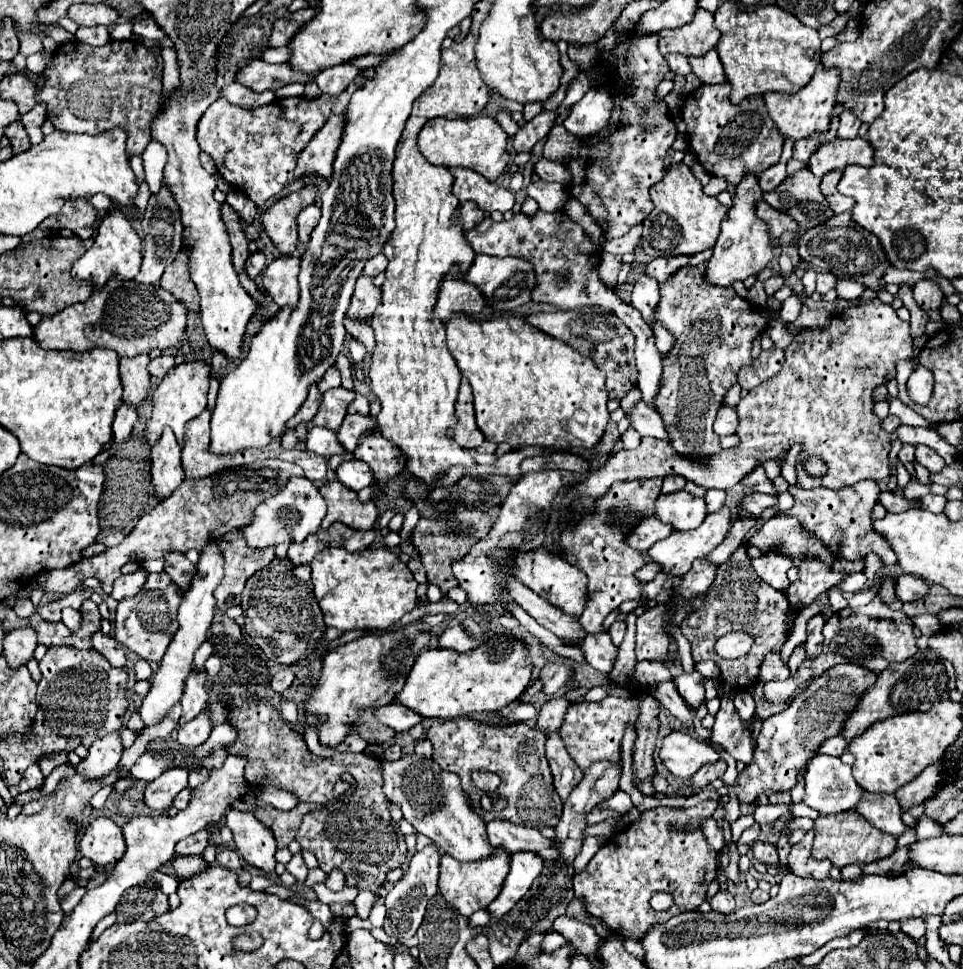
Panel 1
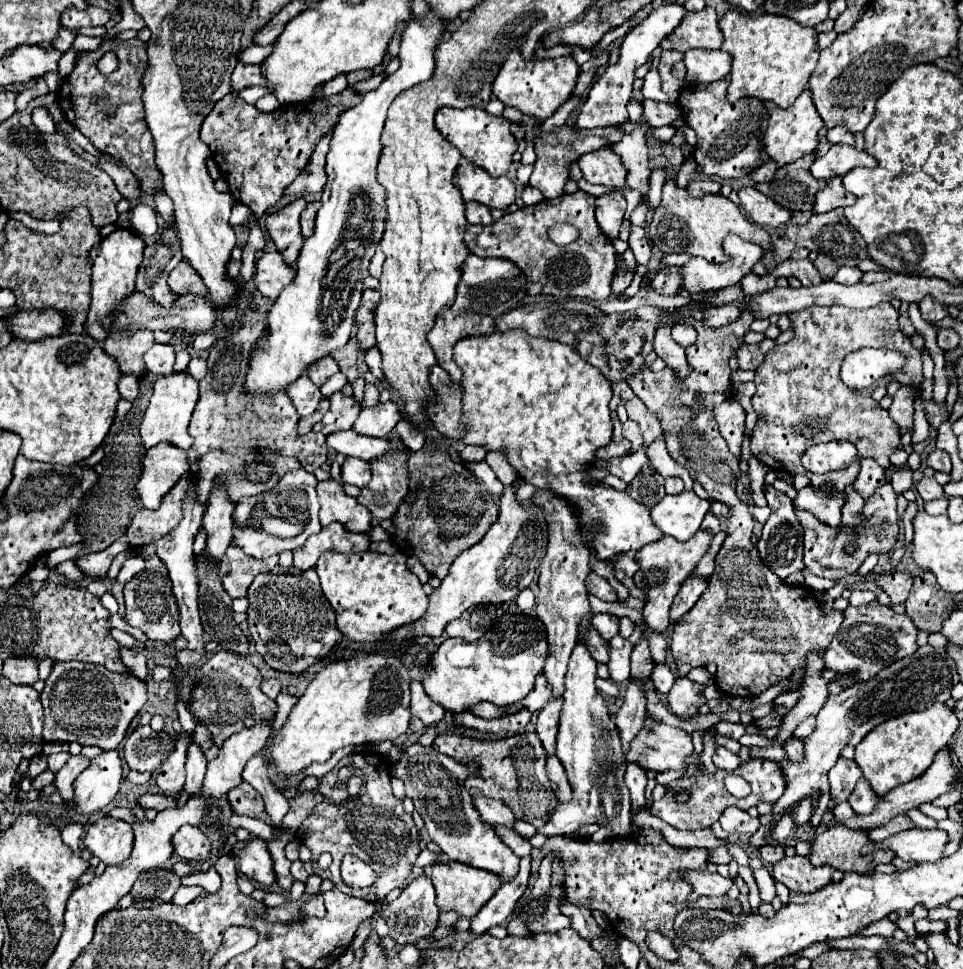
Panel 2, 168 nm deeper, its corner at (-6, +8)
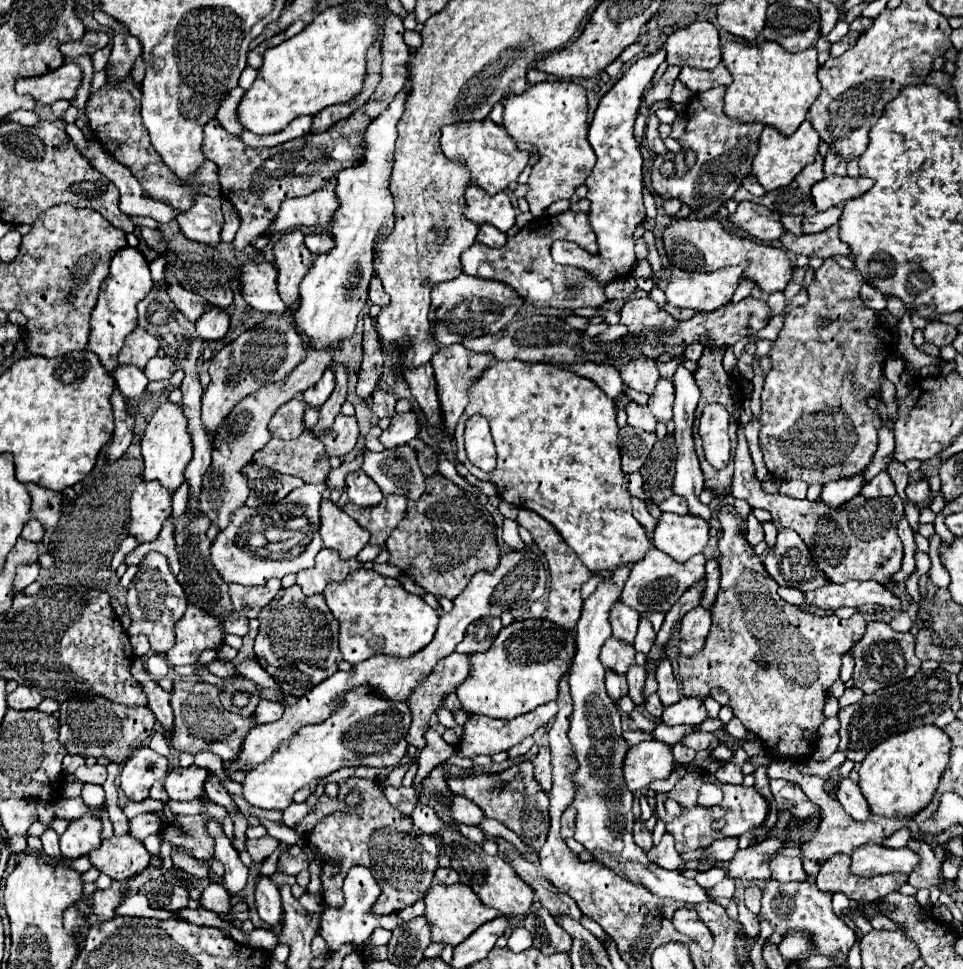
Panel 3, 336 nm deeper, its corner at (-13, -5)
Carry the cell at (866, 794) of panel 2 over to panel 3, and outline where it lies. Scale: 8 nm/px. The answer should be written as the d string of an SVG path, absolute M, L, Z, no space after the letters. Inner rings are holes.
M842 778L838 782L838 788L836 788L836 798L838 802L844 806L844 810L848 810L848 814L854 818L854 820L866 820L870 816L870 808L866 804L866 798L862 796L860 788L856 782L852 782L850 778Z

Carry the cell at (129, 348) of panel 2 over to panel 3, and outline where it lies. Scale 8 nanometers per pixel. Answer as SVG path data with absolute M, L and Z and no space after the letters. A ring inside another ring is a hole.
M136 326L136 330L132 330L132 334L128 334L128 338L124 340L124 346L118 354L118 362L144 368L146 362L152 356L156 356L158 348L160 342L154 336L150 336L142 326Z

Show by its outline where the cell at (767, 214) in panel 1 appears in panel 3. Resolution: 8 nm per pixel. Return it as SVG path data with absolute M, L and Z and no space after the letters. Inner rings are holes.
M740 202L736 212L728 216L728 222L764 242L778 240L784 234L780 216L770 212L768 208L752 204L752 202Z

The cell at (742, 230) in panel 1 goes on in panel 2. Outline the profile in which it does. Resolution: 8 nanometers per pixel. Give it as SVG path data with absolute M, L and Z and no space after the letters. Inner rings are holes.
M735 235L725 237L723 251L725 255L729 255L729 261L725 263L709 263L703 257L691 257L691 261L681 267L683 287L691 293L699 293L735 285L753 271L753 265L761 261L765 253L759 245L743 241Z

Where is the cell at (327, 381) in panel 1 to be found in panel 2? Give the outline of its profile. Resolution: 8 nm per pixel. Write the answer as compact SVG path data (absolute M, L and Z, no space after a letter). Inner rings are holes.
M323 357L321 361L317 361L317 363L313 363L309 369L307 369L307 375L309 375L309 379L317 385L317 387L321 387L331 375L335 375L339 371L339 363L333 359L333 357Z

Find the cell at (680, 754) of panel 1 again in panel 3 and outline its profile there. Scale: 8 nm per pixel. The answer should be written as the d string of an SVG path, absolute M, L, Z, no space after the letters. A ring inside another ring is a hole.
M644 740L628 748L624 756L624 782L630 792L646 788L652 780L668 778L674 770L670 746L658 740Z

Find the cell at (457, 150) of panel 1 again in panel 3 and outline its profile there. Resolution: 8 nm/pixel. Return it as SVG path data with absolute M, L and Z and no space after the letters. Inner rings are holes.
M490 118L480 120L480 122L458 122L442 128L442 152L448 158L458 158L464 156L466 166L470 170L472 182L476 186L482 186L488 194L498 194L508 188L510 182L516 182L520 172L526 168L530 160L530 152L520 150L516 142L508 136L508 132L494 124Z

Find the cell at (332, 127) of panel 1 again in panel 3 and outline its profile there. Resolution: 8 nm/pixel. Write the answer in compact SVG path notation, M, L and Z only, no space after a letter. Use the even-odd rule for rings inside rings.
M330 180L328 186L324 186L318 192L312 192L310 196L286 200L280 206L280 212L270 224L270 228L260 238L254 238L250 246L254 246L256 250L264 250L270 244L274 234L284 234L288 230L290 232L298 228L308 228L312 232L330 230L332 214L340 206L340 202L336 202L336 196L334 196L334 186L336 186L336 180Z

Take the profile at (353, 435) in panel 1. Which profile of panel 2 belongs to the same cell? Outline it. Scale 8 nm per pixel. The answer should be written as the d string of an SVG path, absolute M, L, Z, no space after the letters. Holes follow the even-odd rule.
M395 401L379 403L375 407L361 409L353 429L367 437L385 437L401 419L401 409Z

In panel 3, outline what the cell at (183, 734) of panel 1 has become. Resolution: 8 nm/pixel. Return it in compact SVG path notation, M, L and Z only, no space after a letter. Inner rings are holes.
M202 814L202 816L210 818L210 822L208 822L208 832L210 832L210 836L216 840L216 854L214 854L214 858L224 864L224 876L222 876L224 882L222 882L222 886L226 888L226 892L228 892L230 896L238 896L238 894L242 892L242 888L246 886L248 868L240 862L240 856L238 856L238 852L232 848L230 838L226 838L226 836L222 834L220 824L218 824L212 816L208 816L208 814Z

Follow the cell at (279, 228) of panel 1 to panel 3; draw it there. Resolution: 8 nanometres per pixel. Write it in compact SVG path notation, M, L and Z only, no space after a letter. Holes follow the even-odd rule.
M294 230L290 234L284 234L276 246L274 246L274 254L276 254L276 268L278 268L278 290L280 290L280 298L284 300L284 304L294 310L296 302L300 302L300 292L298 286L302 282L302 278L308 274L314 256L310 254L310 250L304 246L304 234L300 230Z

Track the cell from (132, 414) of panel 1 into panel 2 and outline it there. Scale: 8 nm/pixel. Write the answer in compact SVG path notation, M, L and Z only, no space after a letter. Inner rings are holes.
M123 375L121 381L119 381L119 393L121 393L123 399L135 401L137 395L139 395L139 379L137 377L129 377L129 375Z

